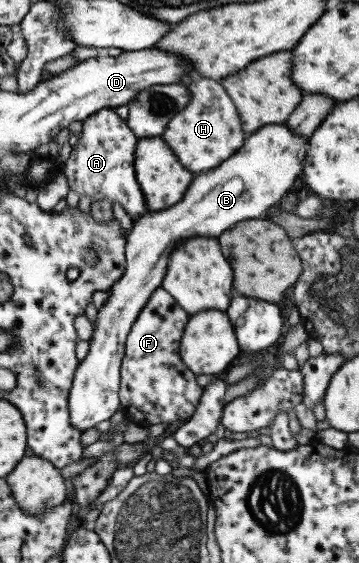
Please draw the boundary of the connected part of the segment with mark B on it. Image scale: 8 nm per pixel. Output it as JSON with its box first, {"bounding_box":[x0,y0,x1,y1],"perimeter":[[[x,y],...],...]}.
{"bounding_box":[67,123,308,432],"perimeter":[[[285,123],[266,124],[259,127],[255,132],[247,134],[243,144],[233,155],[221,162],[221,165],[194,175],[179,202],[160,211],[147,210],[143,216],[133,220],[129,232],[125,235],[125,266],[122,275],[108,288],[106,301],[103,307],[97,310],[97,318],[92,324],[93,332],[88,340],[87,353],[82,360],[78,361],[72,376],[67,397],[69,422],[72,427],[83,432],[87,428],[93,428],[97,422],[108,420],[117,409],[120,409],[118,390],[124,342],[141,308],[145,306],[153,290],[160,286],[172,248],[182,240],[196,236],[218,237],[224,230],[242,220],[264,218],[266,210],[273,207],[293,186],[295,179],[300,177],[304,154],[308,147],[307,142],[308,139],[290,131]]]}

